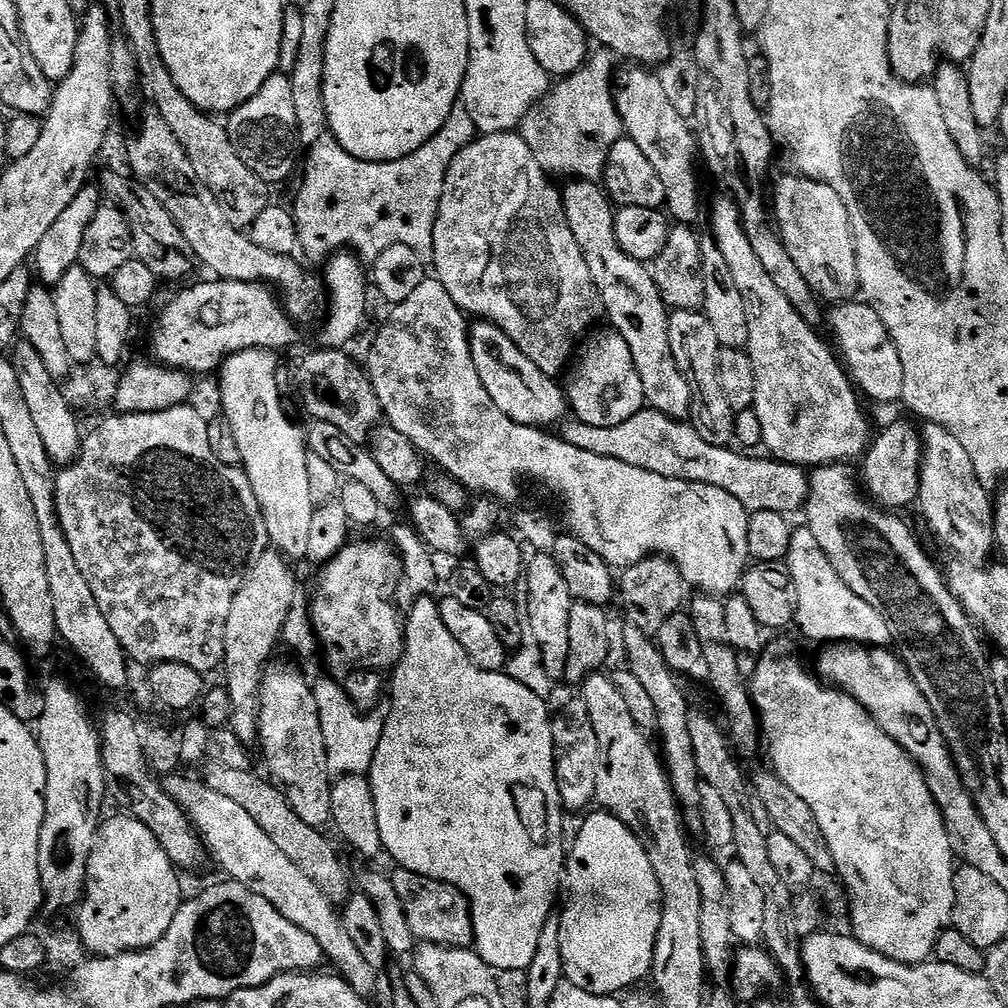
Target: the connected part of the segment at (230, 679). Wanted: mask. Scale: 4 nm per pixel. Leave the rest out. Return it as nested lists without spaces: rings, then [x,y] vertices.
[[[265,550],[248,569],[242,586],[238,586],[238,594],[234,594],[234,602],[230,602],[230,615],[226,618],[226,630],[224,631],[224,663],[222,665],[225,680],[223,683],[226,685],[230,705],[226,724],[238,738],[238,742],[245,746],[257,743],[260,734],[260,700],[258,697],[260,681],[263,679],[264,669],[270,662],[268,655],[275,650],[276,644],[278,648],[281,643],[286,614],[289,613],[293,599],[298,594],[296,576],[292,573],[291,567],[293,568],[293,565],[279,552]]]

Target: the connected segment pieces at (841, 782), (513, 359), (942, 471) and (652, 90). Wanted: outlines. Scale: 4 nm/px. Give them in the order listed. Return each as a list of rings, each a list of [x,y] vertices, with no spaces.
[[[768,656],[759,661],[755,672],[750,677],[750,695],[752,703],[756,705],[759,723],[762,725],[763,735],[766,737],[766,748],[772,755],[771,767],[774,769],[780,781],[783,782],[810,810],[814,810],[814,818],[818,818],[818,826],[824,835],[824,841],[828,844],[830,854],[836,863],[835,875],[840,876],[842,883],[848,887],[848,896],[852,899],[852,928],[851,935],[857,940],[861,940],[866,947],[890,958],[894,962],[903,964],[923,964],[933,959],[936,951],[936,939],[940,933],[949,927],[952,919],[952,910],[954,908],[954,882],[952,879],[956,876],[954,867],[954,857],[950,838],[946,834],[946,826],[938,806],[928,789],[928,783],[924,780],[924,773],[916,765],[915,760],[898,746],[872,721],[872,717],[864,711],[861,704],[857,703],[852,696],[846,695],[840,689],[829,686],[821,682],[815,675],[812,676],[796,660],[791,660],[788,656]]]
[[[483,318],[477,319],[468,329],[468,342],[474,358],[474,370],[478,370],[478,378],[482,378],[486,394],[490,394],[494,406],[498,406],[506,418],[516,424],[538,429],[548,426],[544,424],[555,425],[565,419],[569,411],[565,389],[561,385],[559,388],[549,373],[534,366],[534,362],[522,354],[522,350],[497,324]]]
[[[928,422],[923,427],[918,509],[929,530],[956,555],[957,561],[973,566],[987,565],[988,555],[994,552],[996,530],[993,497],[978,482],[974,464],[962,442],[937,424]]]
[[[632,66],[629,72],[619,73],[618,87],[614,92],[616,101],[616,113],[620,116],[620,123],[627,139],[642,150],[642,154],[650,160],[650,166],[654,166],[658,178],[662,180],[662,186],[666,190],[666,208],[673,217],[677,216],[677,221],[692,222],[696,216],[696,184],[692,181],[692,163],[698,160],[698,140],[690,127],[689,121],[678,114],[678,110],[670,102],[670,98],[664,89],[665,81],[659,80],[656,76],[651,76],[651,71],[640,66]]]

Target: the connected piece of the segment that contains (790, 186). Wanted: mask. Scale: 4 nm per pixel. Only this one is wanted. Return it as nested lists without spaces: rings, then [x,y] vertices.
[[[787,175],[776,184],[776,208],[774,204],[774,227],[784,241],[786,254],[790,254],[794,266],[798,266],[802,278],[806,278],[821,301],[851,301],[859,293],[860,279],[856,266],[856,245],[852,230],[848,227],[848,215],[846,206],[842,206],[842,198],[825,194],[824,185],[817,180]]]

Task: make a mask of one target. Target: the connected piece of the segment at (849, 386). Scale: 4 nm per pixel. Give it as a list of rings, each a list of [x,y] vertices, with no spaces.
[[[725,198],[720,200],[712,208],[712,229],[710,235],[716,240],[718,250],[722,252],[722,258],[726,258],[726,266],[730,270],[730,274],[734,274],[734,286],[738,286],[738,290],[744,299],[744,310],[746,312],[746,322],[748,323],[748,343],[746,351],[750,362],[754,366],[754,402],[752,408],[756,413],[758,422],[762,428],[761,441],[763,447],[769,448],[771,455],[775,459],[785,464],[798,464],[801,466],[823,466],[825,464],[838,464],[841,462],[851,461],[851,456],[859,457],[861,453],[867,449],[870,443],[870,432],[868,436],[868,420],[864,417],[864,412],[860,409],[861,397],[858,395],[857,389],[854,387],[847,371],[842,367],[841,361],[838,359],[837,353],[831,347],[820,341],[820,336],[816,333],[817,329],[806,323],[802,318],[802,314],[798,314],[798,310],[794,310],[794,306],[790,306],[786,294],[782,294],[782,290],[778,290],[778,286],[774,286],[774,282],[770,278],[770,274],[766,274],[766,270],[762,267],[762,262],[758,262],[758,258],[754,255],[754,250],[750,247],[750,242],[746,238],[746,230],[744,229],[744,221],[740,219],[740,210],[736,207],[731,199]]]

